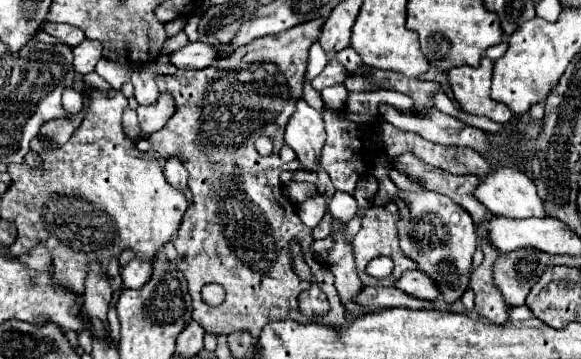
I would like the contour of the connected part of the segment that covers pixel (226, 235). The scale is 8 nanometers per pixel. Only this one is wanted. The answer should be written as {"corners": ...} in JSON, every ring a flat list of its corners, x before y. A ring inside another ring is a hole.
{"corners":[[310,20,300,26,294,26,290,30,284,30,280,34,264,36,252,40,252,44,242,46,236,56,236,60,248,60,248,66,244,68,204,68,204,70,188,70,188,72,176,72,170,76,158,74,156,84,160,92,168,92,174,98,176,112,166,122,166,126,154,134,150,134,148,142,152,148,168,158,178,156,186,170,190,172,188,186,194,196,194,204,186,210,182,218,182,226,178,230,178,240,174,240,174,248,178,250,178,270,188,280,188,290,192,296,194,314,192,318,204,326,208,334,234,334,234,332,248,332,254,336,254,340,260,336,260,330,268,322,276,320,296,320,296,322,310,322,304,318,298,310,296,298,302,290,308,288,308,282,300,280,292,266,290,266,290,250,288,242,292,238,298,238,304,248,304,258,312,266,316,284,322,292,326,292,330,300,330,312,326,314,326,324,336,326,336,330,342,330,346,322,346,310,338,298,338,292,334,288,332,272,316,258,312,252,312,230,302,224,302,220,296,214,296,206,290,202,290,198,284,196,284,186,280,182,280,174,288,168,282,164,278,152,284,146,284,128,290,120,290,116,296,110,296,98,302,98,302,82,304,82,304,70,308,62,308,50,312,42,320,36,320,24,322,20],[260,136,274,138,274,152,270,156,262,156,254,142],[208,282,222,284,226,288,226,300,218,308,210,308,200,298,200,288]]}

